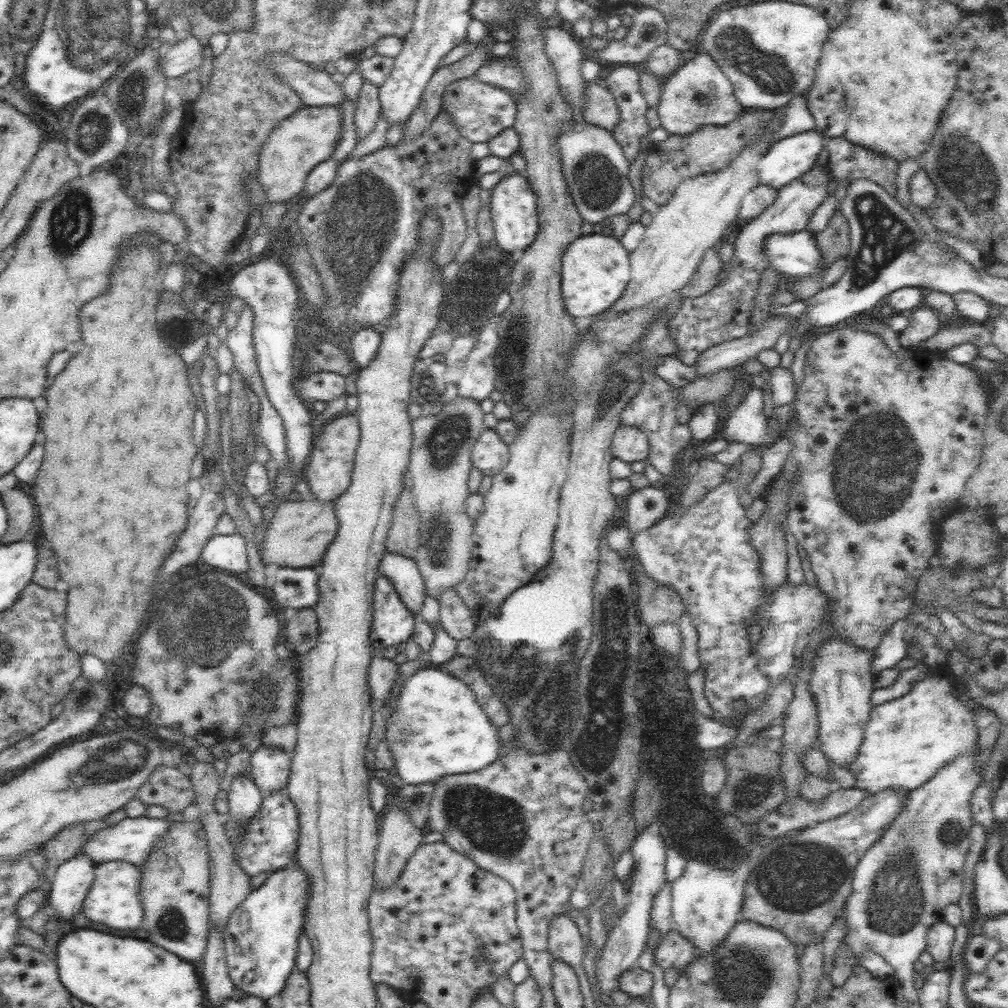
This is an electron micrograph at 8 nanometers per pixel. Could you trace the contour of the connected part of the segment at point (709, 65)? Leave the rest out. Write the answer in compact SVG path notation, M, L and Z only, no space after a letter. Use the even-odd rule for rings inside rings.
M702 52L694 58L690 56L692 54L664 81L660 103L656 108L661 126L670 135L687 136L708 125L725 125L747 111L734 94L728 76L708 53Z

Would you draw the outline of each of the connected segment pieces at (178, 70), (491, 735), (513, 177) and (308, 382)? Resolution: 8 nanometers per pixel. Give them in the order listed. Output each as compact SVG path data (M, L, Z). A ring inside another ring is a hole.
M188 37L171 45L167 52L160 53L160 67L166 78L182 78L190 70L198 69L204 62L204 45L196 37Z
M427 667L402 683L385 736L396 759L396 772L404 783L436 782L444 775L479 771L499 758L499 728L488 720L466 681Z
M517 170L504 175L491 191L489 206L494 227L494 242L502 250L516 252L518 255L532 245L538 234L539 220L536 195L525 174Z
M332 371L312 373L307 378L295 377L293 388L300 400L302 397L304 401L311 400L313 403L324 401L329 404L346 393L344 377Z

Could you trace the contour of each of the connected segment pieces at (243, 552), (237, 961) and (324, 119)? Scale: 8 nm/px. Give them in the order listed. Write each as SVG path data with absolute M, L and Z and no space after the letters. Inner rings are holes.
M216 532L204 549L201 560L208 568L229 570L240 575L248 569L246 538L242 534L220 535Z
M302 866L280 868L256 889L251 889L244 901L232 911L224 927L228 975L234 986L249 995L274 1002L286 986L299 946L300 932L304 932L304 912L312 882Z
M332 105L302 106L292 116L280 121L258 155L258 179L269 203L285 202L303 191L310 171L331 158L341 127L342 114Z

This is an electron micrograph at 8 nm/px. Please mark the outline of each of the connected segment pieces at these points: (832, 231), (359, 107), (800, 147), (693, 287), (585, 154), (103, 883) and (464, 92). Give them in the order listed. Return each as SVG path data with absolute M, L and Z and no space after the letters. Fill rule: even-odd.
M839 209L834 212L828 226L815 235L822 262L830 267L833 262L844 258L850 250L850 235L846 217Z
M364 81L360 87L360 94L357 98L356 110L354 112L354 123L356 123L359 140L366 138L376 127L380 114L380 89L372 82Z
M814 130L775 142L758 163L759 184L780 190L812 169L824 146L824 136Z
M709 249L700 260L696 272L686 283L686 288L682 290L682 296L696 299L696 296L702 296L712 290L720 281L718 276L722 270L723 261L714 249Z
M575 121L564 127L556 143L560 149L564 179L580 216L594 224L616 214L628 214L636 200L628 177L631 164L612 132L588 122L580 124Z
M114 860L100 863L95 874L95 880L82 906L86 918L90 918L92 922L102 922L112 928L120 928L120 930L142 928L144 907L140 903L140 886L143 882L141 868L128 861Z
M474 76L462 78L446 86L442 92L442 109L454 119L459 134L471 143L488 142L514 126L517 114L517 99L506 89L484 84Z

